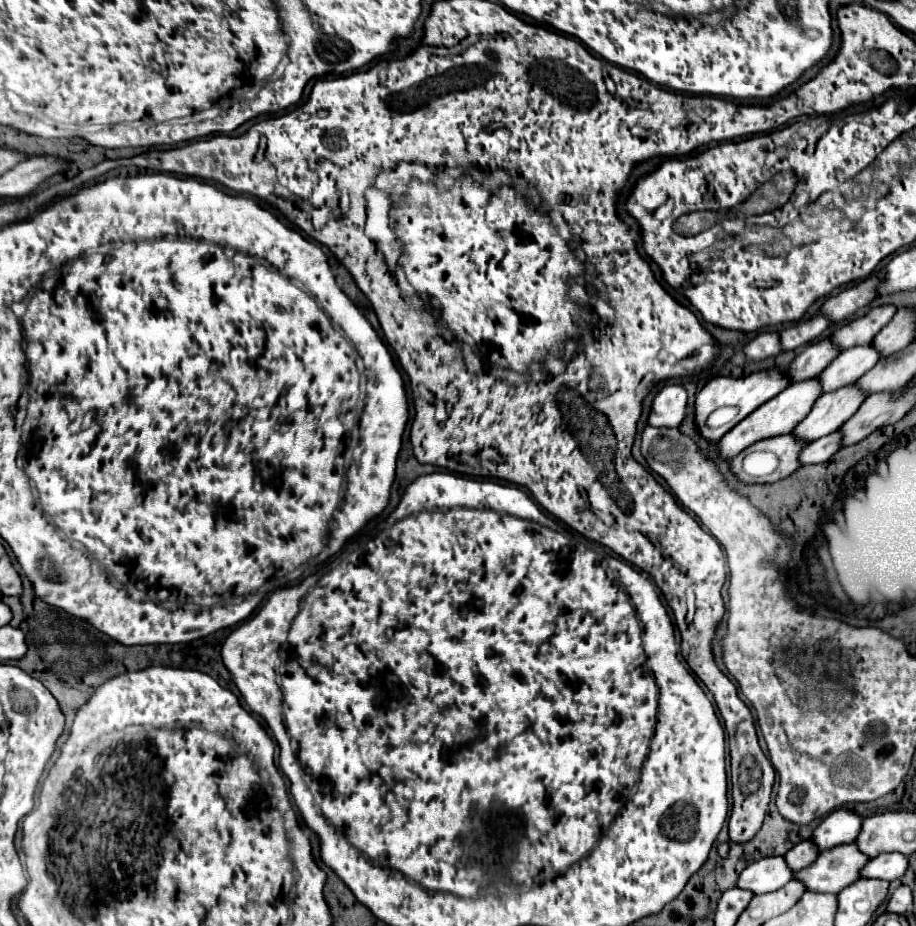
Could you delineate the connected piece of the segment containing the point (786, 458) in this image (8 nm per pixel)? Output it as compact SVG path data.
M792 433L788 435L778 435L778 437L768 437L768 439L762 439L750 447L746 447L742 453L738 453L730 463L732 463L732 471L742 479L746 481L746 473L742 473L742 459L752 453L752 451L758 451L758 449L764 449L764 451L772 451L778 455L780 459L780 465L778 469L772 473L772 475L766 475L766 477L760 477L756 479L758 483L772 483L772 481L778 481L778 479L784 479L784 477L790 477L798 467L800 467L800 451L806 447L808 443L800 441L800 437L794 437Z

